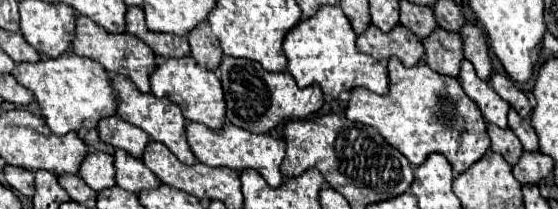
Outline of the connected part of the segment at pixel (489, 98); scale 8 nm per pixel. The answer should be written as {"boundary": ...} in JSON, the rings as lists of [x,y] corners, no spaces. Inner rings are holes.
{"boundary":[[[469,61],[461,63],[459,81],[461,81],[461,87],[465,89],[465,93],[477,103],[483,117],[493,125],[507,129],[509,105],[505,101],[501,101],[501,97],[497,97],[495,89],[489,83],[485,83],[477,77],[477,73]]]}

